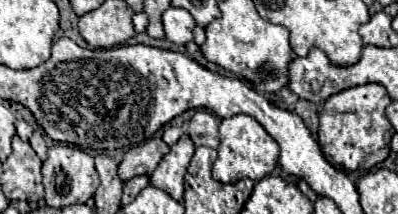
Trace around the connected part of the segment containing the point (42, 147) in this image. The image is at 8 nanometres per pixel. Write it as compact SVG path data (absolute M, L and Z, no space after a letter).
M33 132L33 136L29 138L29 142L31 142L33 150L37 152L37 156L39 156L41 160L45 160L45 154L47 154L47 144L45 144L43 134L41 134L41 132Z

